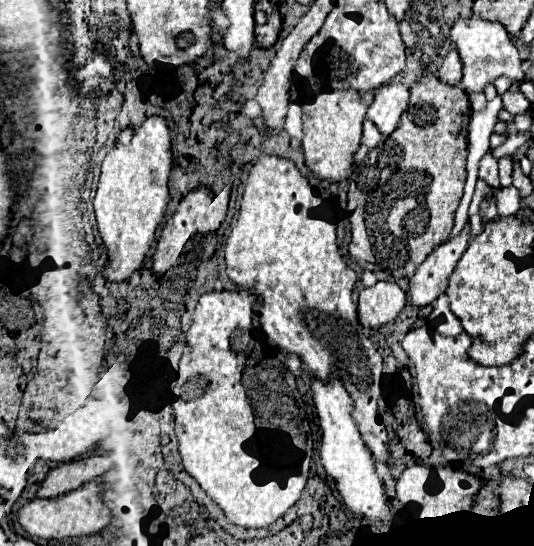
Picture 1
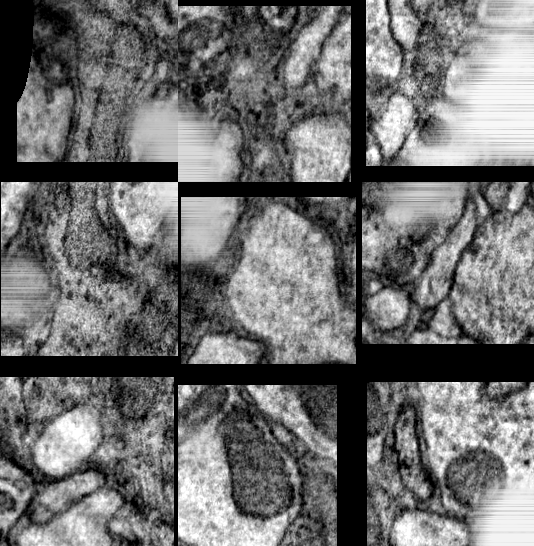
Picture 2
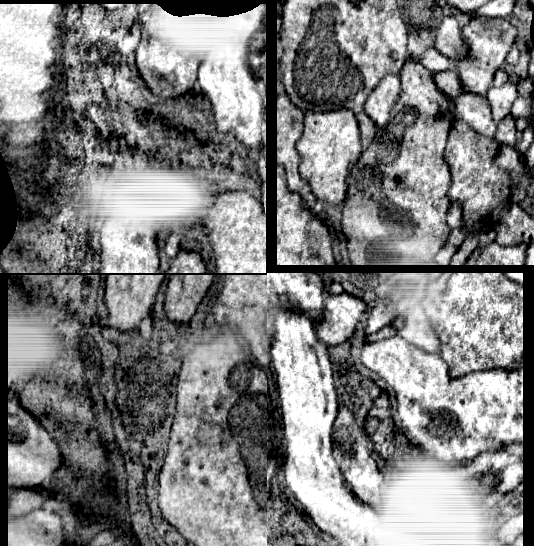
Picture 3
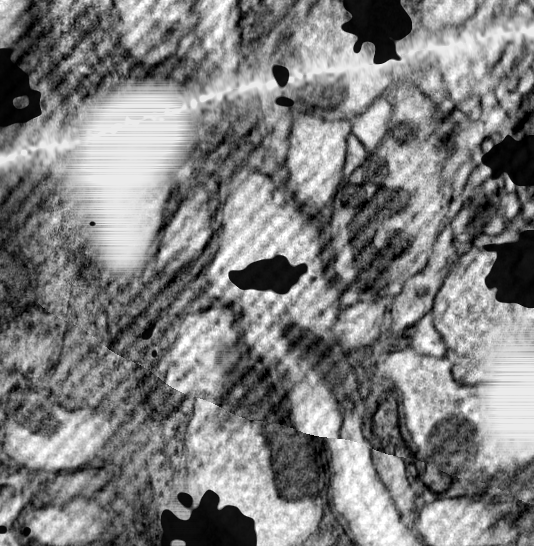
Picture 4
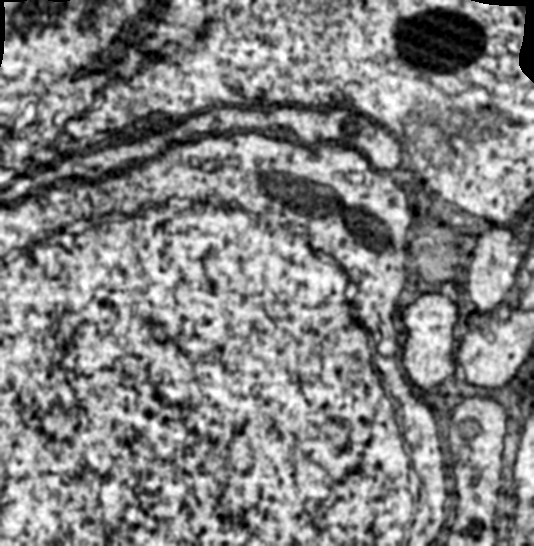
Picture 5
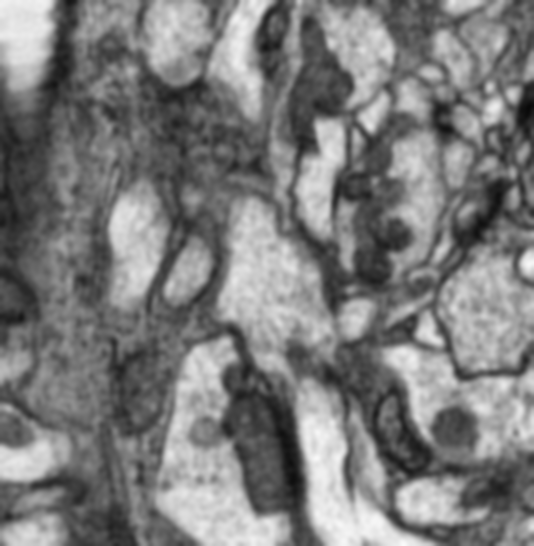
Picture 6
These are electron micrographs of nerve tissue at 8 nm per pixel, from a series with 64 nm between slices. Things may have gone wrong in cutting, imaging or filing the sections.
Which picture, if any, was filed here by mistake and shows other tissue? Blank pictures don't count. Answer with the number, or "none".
5

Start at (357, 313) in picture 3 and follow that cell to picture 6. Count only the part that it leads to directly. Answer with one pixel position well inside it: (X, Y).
(354, 316)

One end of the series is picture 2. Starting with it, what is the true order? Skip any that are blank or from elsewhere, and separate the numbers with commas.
2, 1, 4, 6, 3

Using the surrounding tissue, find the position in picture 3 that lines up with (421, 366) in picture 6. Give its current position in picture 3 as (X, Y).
(412, 365)

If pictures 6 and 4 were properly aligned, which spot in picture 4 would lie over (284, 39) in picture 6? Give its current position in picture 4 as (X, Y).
(257, 16)

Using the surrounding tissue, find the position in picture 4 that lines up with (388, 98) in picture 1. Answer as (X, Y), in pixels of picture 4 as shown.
(374, 116)

